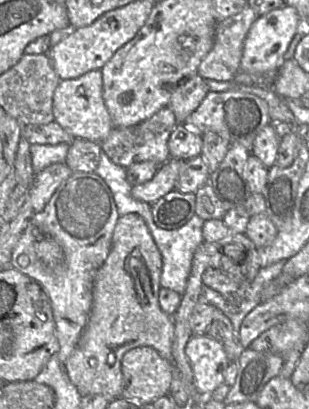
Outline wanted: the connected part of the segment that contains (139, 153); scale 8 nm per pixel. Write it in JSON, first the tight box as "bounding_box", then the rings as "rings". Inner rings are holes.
{"bounding_box":[101,106,178,168],"rings":[[[169,106],[163,107],[149,119],[130,127],[114,127],[101,142],[102,151],[117,165],[128,168],[143,161],[163,165],[170,158],[168,140],[178,125],[174,112]]]}

